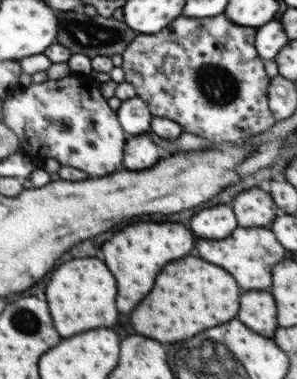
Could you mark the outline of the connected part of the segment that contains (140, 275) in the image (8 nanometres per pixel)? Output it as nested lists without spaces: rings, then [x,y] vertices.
[[[134,224],[118,232],[102,246],[104,262],[118,280],[118,312],[132,312],[136,304],[152,290],[158,272],[172,260],[188,256],[194,248],[194,236],[184,224]]]

